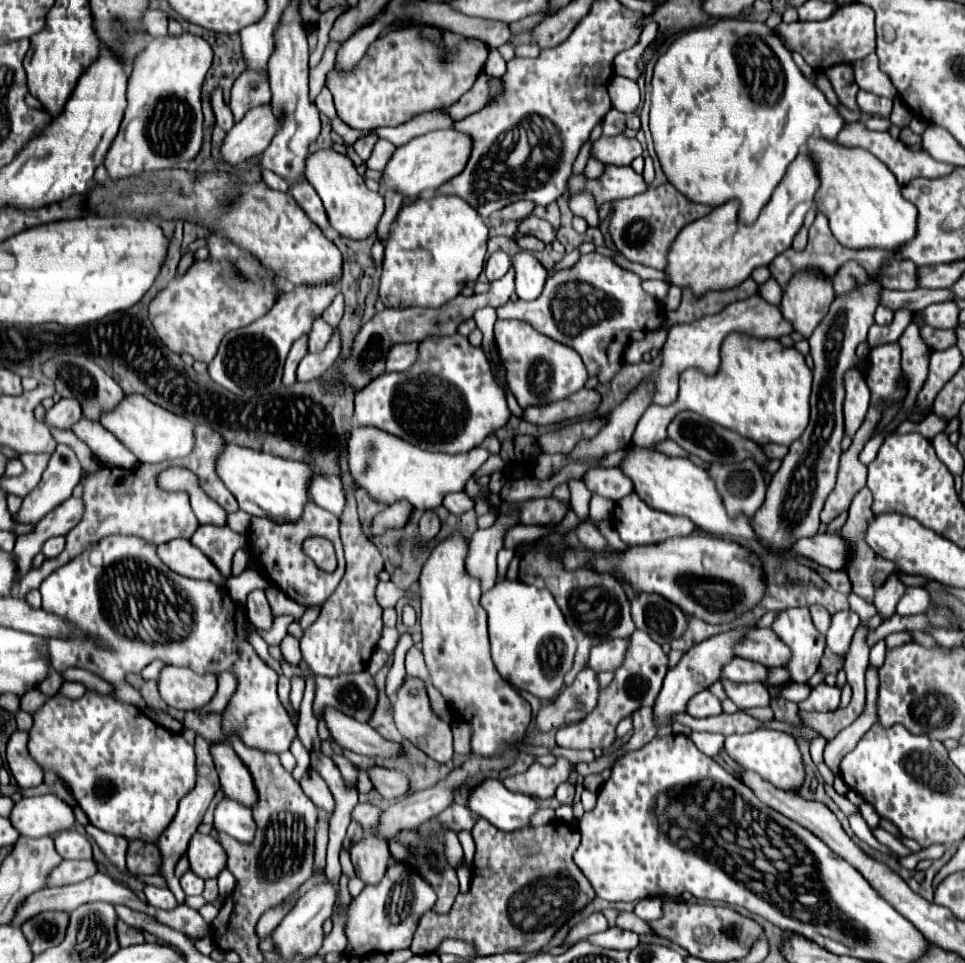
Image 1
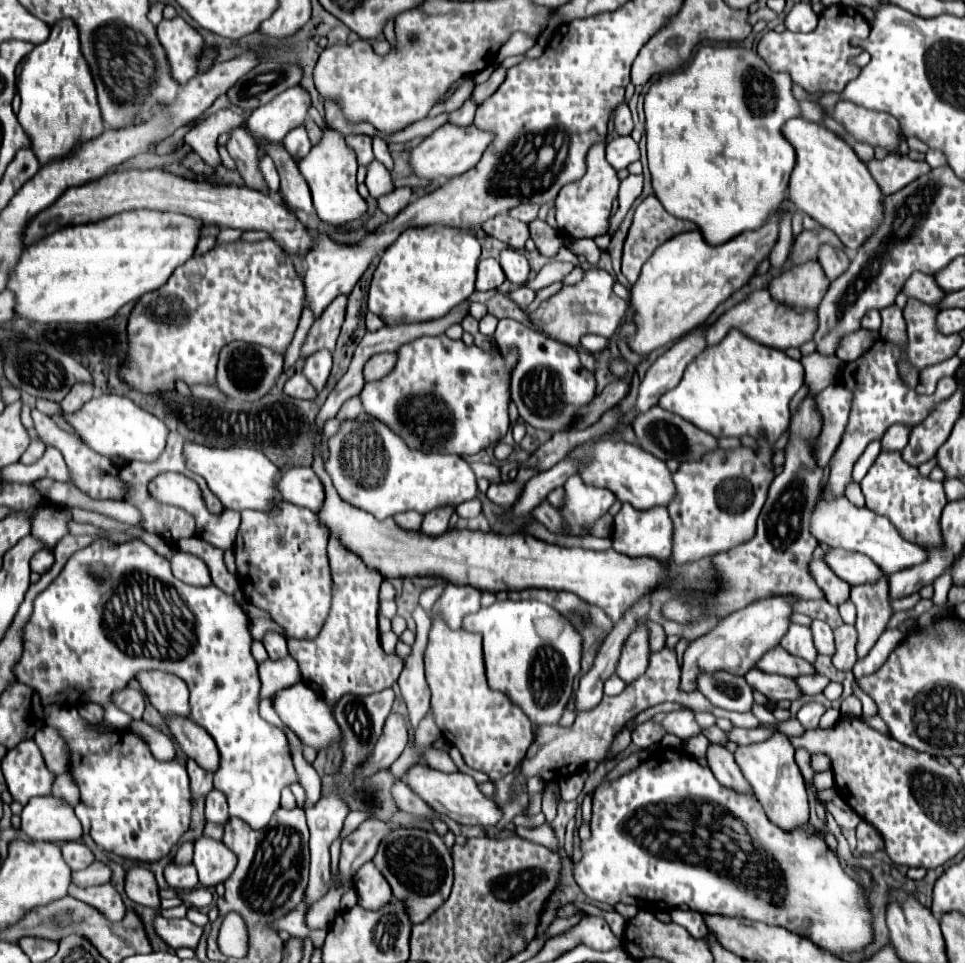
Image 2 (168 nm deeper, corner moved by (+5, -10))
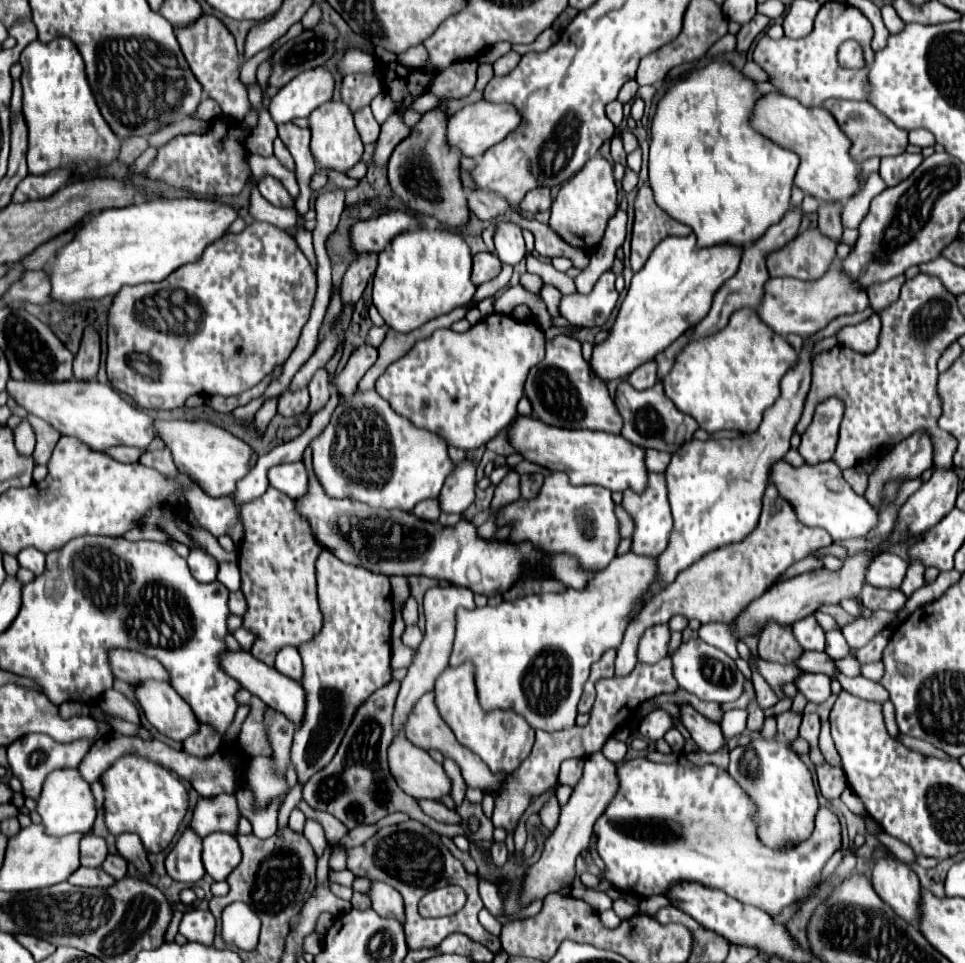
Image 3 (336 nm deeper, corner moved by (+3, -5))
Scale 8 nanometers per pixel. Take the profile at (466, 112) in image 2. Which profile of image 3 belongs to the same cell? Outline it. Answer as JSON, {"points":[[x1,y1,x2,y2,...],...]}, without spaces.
{"points":[[479,64,477,70,476,89,484,90,488,82,493,78,494,72,492,64]]}

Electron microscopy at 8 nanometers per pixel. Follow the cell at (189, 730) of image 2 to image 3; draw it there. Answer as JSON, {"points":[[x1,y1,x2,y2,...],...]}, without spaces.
{"points":[[146,681,144,685,136,685,134,695,146,719,162,735,174,741,184,741,188,735,198,731,196,715,170,683]]}

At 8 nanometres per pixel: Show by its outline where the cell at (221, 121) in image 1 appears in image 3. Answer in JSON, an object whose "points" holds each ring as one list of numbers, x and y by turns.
{"points":[[262,177,258,183,258,189,262,193,264,199,268,199,272,205,276,207,294,207,294,199,290,197,290,193,282,187,282,183,274,177]]}

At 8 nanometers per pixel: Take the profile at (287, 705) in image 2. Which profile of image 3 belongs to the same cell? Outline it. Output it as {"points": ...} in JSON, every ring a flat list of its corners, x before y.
{"points":[[228,651,228,653,224,653,224,661,220,661,220,663,224,665,224,671,230,677,236,677,236,681,240,681,240,685,244,689,248,689,252,695,260,697,268,707,284,713,288,719,292,719,296,725,300,725,300,721,304,717,304,705,306,705,304,689,300,683,288,679,280,671,276,671,274,667,268,667,266,663,258,661,248,651]]}

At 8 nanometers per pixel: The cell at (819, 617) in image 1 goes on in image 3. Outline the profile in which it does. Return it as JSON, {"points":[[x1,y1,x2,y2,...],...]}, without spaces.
{"points":[[828,631,826,633,826,653,832,657,832,659,842,659,850,653,848,649,848,643,844,639,844,635,840,631]]}

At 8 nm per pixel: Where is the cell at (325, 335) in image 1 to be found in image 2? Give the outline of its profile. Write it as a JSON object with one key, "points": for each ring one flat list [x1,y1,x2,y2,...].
{"points":[[318,350,314,352,312,356,306,358,306,364,304,364,304,374,306,378,316,386,316,390,320,392,328,380,328,374,330,374,330,368,332,368,332,354,328,350]]}

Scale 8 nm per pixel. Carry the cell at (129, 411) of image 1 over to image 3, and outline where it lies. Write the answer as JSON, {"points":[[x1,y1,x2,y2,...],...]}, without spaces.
{"points":[[8,381,8,395,24,407,28,413,48,421,60,435,70,435,86,443,90,449,104,451,114,445,132,445,146,449,154,435,154,421,146,411,132,407,118,391,110,385,98,381,56,381,56,383,38,383,38,381]]}

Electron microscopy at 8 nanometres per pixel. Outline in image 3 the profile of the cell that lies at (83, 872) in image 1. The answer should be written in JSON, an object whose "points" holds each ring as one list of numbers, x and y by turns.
{"points":[[108,855,102,869,108,875,112,875,114,879,122,879,126,875,126,871,128,871,128,859,124,859,120,855]]}

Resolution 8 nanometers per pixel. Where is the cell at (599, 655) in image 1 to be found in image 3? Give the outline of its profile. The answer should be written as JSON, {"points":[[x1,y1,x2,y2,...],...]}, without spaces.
{"points":[[654,625,650,627,638,647,638,661,642,663,656,663,668,655,668,641,670,641,670,629,668,625]]}

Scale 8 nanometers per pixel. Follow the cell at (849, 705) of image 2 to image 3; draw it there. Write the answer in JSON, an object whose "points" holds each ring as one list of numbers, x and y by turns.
{"points":[[840,675,840,685,844,689,848,689,852,695,858,695,858,697,864,697,868,701,878,701,878,703,884,703,888,701,888,691,876,683,876,681,870,681,866,677,846,677,846,675]]}

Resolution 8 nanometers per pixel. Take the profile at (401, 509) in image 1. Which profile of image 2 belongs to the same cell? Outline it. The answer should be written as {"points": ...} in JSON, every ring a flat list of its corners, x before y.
{"points":[[400,512,394,516,394,522,398,522,398,526,402,526,404,530,418,530,422,524,422,516,416,512]]}

